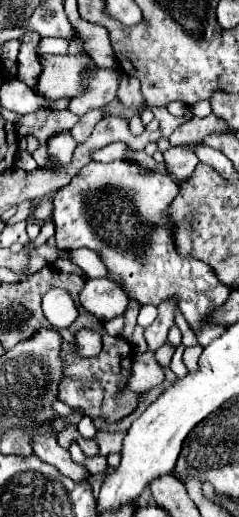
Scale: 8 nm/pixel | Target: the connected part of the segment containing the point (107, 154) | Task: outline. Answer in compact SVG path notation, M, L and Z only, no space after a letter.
M112 143L110 147L104 147L102 151L98 151L98 155L94 155L96 161L102 163L112 163L112 161L124 161L126 159L126 143Z

